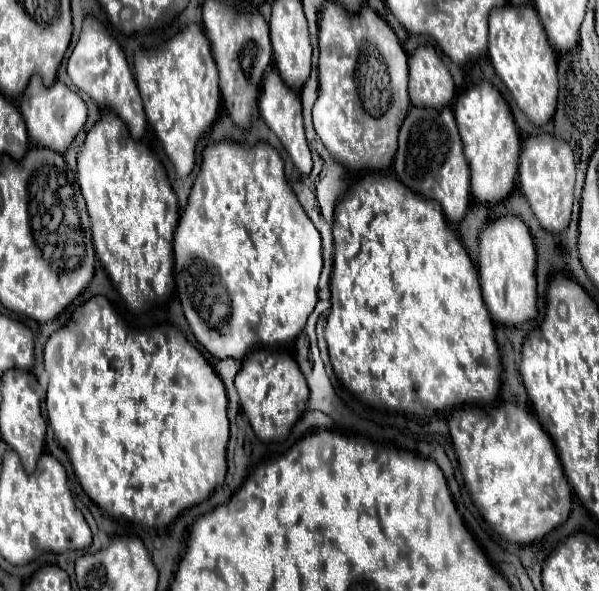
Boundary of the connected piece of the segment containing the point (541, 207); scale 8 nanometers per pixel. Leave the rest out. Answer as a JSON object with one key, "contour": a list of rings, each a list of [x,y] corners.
{"contour":[[[535,135],[523,143],[519,161],[519,189],[527,197],[537,221],[551,233],[561,233],[571,219],[575,189],[575,159],[571,147],[553,135]]]}

